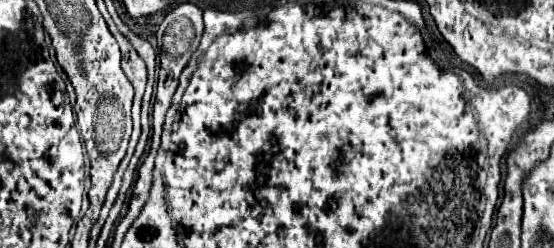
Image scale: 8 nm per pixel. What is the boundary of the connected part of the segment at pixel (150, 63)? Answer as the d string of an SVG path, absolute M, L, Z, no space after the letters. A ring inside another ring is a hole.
M132 32L132 38L130 38L130 42L132 42L132 46L138 50L138 54L146 60L146 66L148 66L148 74L150 74L150 82L154 82L154 66L156 66L156 48L148 42L148 40L144 40L144 38L140 38L138 34L134 34Z

